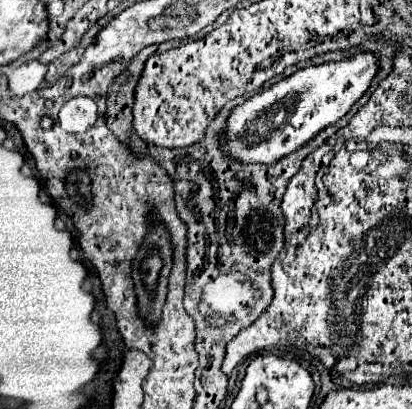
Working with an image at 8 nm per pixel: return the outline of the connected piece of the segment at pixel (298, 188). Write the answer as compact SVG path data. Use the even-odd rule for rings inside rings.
M311 153L301 169L297 171L297 175L289 181L287 185L287 193L283 195L283 213L287 217L287 225L285 225L285 233L299 233L303 227L309 225L311 219L311 211L315 207L317 201L317 187L315 187L315 175L321 167L321 157L319 153Z

